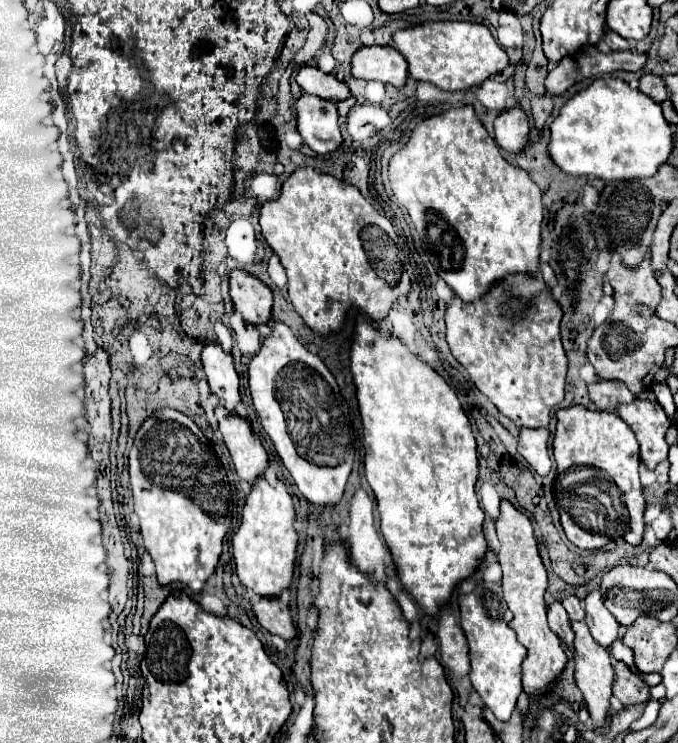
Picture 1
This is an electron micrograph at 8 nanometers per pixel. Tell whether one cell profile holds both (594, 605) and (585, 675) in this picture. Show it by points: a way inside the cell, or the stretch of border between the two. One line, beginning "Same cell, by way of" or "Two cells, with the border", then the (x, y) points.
Two cells, with the border (585, 621), (596, 643), (609, 650)

